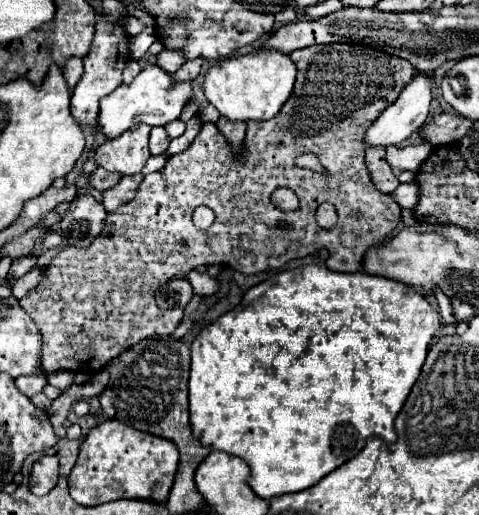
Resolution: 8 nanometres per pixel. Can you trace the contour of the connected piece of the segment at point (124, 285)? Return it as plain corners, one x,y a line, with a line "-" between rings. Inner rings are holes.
347,42
317,44
295,50
291,52
291,60
297,66
293,98
287,100
273,120
251,120
247,124
243,154
235,154
219,134
217,126
205,122
187,150
169,156
163,170
143,178
133,200
107,214
105,230
89,248
69,246
59,252
49,266
45,266
45,288
37,288
37,292
31,292
25,300
21,300
21,306
45,336
45,374
57,370
99,372
109,364
109,360
137,344
137,340
145,340
153,334
173,334
183,318
183,310
161,310
155,302
155,292
177,274
209,264
231,266
241,274
257,274
269,268
281,268
289,260
303,258
321,248
329,250
331,270
357,272
365,250
373,244
381,244
385,236
395,230
401,218
401,208
391,198
381,198
383,194
369,178
369,170
363,160
365,130
391,102
397,100
401,88
409,84
417,70
409,64
409,60
381,50
365,50
359,44
-
301,152
317,154
325,172
319,174
295,168
293,160
-
277,186
287,186
299,196
301,208
297,212
283,214
275,210
269,196
-
323,202
331,202
339,216
337,224
329,230
315,222
317,206
-
201,204
213,208
215,212
215,222
205,232
195,228
191,222
193,210

